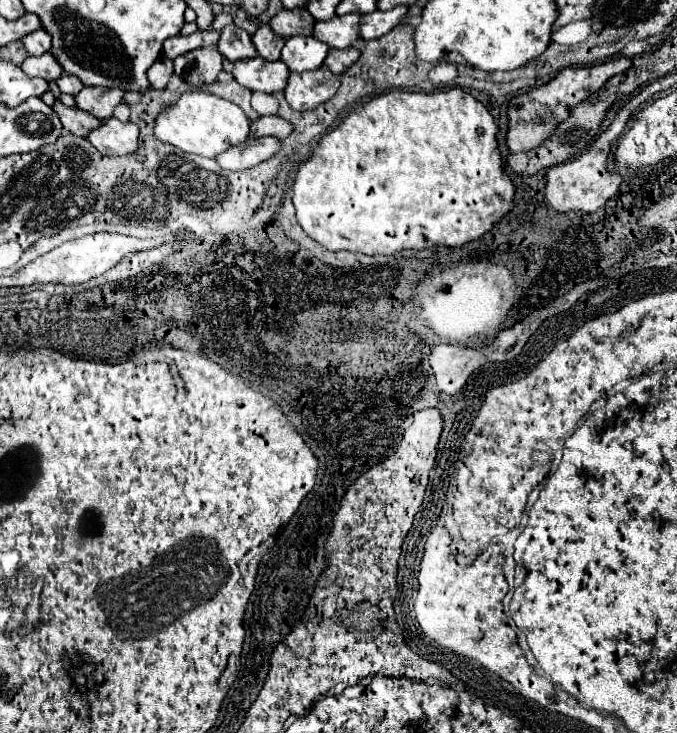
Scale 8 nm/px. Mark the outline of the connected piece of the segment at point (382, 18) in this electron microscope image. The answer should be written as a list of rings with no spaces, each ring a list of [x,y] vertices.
[[[397,5],[395,9],[389,11],[373,11],[361,15],[361,25],[359,25],[359,35],[365,41],[379,39],[383,33],[389,33],[407,13],[405,5]]]

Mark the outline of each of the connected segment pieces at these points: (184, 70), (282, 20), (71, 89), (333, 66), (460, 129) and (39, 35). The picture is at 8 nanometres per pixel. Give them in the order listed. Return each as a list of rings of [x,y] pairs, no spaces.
[[[203,47],[179,55],[173,63],[175,73],[195,87],[201,87],[203,83],[213,83],[223,69],[223,57],[215,47]]]
[[[281,9],[271,21],[269,27],[279,37],[293,37],[293,35],[311,35],[315,19],[307,9]]]
[[[67,73],[63,77],[59,77],[59,81],[55,81],[55,83],[61,89],[61,93],[69,93],[69,95],[77,95],[83,89],[83,83],[77,77],[67,75]]]
[[[355,47],[343,49],[343,51],[341,51],[341,49],[331,49],[331,53],[327,53],[325,65],[327,65],[327,69],[329,69],[331,73],[339,75],[339,73],[343,73],[347,67],[351,67],[357,59],[359,59],[359,51],[357,51]]]
[[[449,89],[449,91],[435,91],[435,93],[411,93],[411,91],[389,91],[373,97],[365,105],[357,105],[351,113],[339,123],[337,129],[325,133],[313,151],[313,155],[299,165],[299,171],[293,181],[293,205],[297,211],[297,221],[301,229],[319,245],[327,247],[329,251],[359,251],[365,255],[389,255],[401,249],[429,249],[431,245],[445,245],[445,247],[461,247],[469,241],[479,239],[483,233],[491,229],[505,213],[513,209],[513,195],[515,187],[511,179],[503,171],[503,161],[497,149],[497,125],[491,113],[473,99],[463,89]]]
[[[37,29],[35,33],[27,33],[27,37],[21,39],[29,55],[41,55],[49,53],[51,49],[51,35],[45,29]]]

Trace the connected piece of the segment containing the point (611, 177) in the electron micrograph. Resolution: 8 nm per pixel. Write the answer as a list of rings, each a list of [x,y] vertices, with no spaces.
[[[647,85],[639,95],[631,97],[615,115],[613,123],[609,125],[607,131],[603,131],[599,135],[599,139],[591,145],[591,149],[587,153],[583,153],[581,157],[561,163],[557,167],[551,167],[545,173],[545,199],[547,203],[555,209],[555,211],[584,211],[593,213],[603,207],[605,203],[614,197],[621,186],[621,177],[609,171],[609,151],[611,151],[611,143],[621,135],[625,123],[629,121],[631,113],[645,103],[647,99],[651,99],[655,95],[655,85]]]

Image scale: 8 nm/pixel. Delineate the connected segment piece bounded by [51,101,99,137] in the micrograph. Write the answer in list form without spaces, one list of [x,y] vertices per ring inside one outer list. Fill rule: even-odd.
[[[55,101],[51,109],[59,115],[59,119],[61,119],[61,123],[63,123],[63,129],[71,131],[71,133],[77,135],[77,137],[87,137],[87,133],[89,133],[91,129],[95,129],[95,125],[99,127],[99,119],[93,117],[91,113],[83,111],[83,109],[67,107],[67,105],[63,105],[61,101]]]

